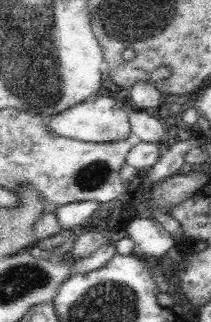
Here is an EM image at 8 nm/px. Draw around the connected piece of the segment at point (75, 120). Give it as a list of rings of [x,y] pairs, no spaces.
[[[116,92],[100,94],[95,99],[87,99],[79,105],[72,106],[71,109],[55,114],[54,117],[50,117],[45,122],[52,135],[56,134],[60,137],[80,142],[123,141],[131,135],[129,116],[121,100],[118,99]]]

